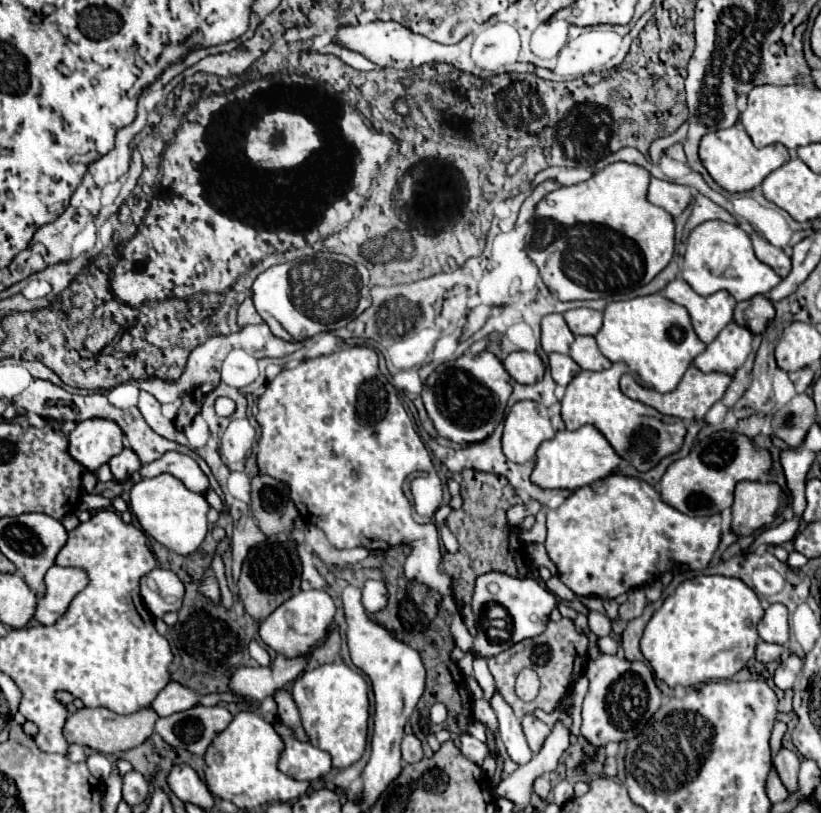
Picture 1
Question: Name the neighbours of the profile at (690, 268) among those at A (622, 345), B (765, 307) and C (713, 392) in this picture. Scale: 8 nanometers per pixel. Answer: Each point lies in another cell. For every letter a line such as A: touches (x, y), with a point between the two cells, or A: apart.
A: apart
B: touches (752, 297)
C: apart

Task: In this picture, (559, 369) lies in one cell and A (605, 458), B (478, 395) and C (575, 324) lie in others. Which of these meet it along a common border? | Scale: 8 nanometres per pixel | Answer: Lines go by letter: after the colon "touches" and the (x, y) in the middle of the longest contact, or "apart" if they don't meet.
A: apart
B: apart
C: apart

